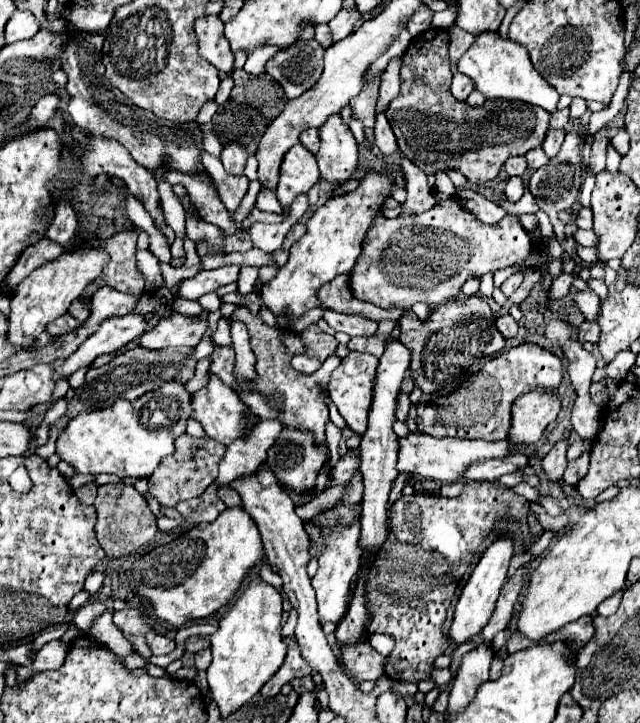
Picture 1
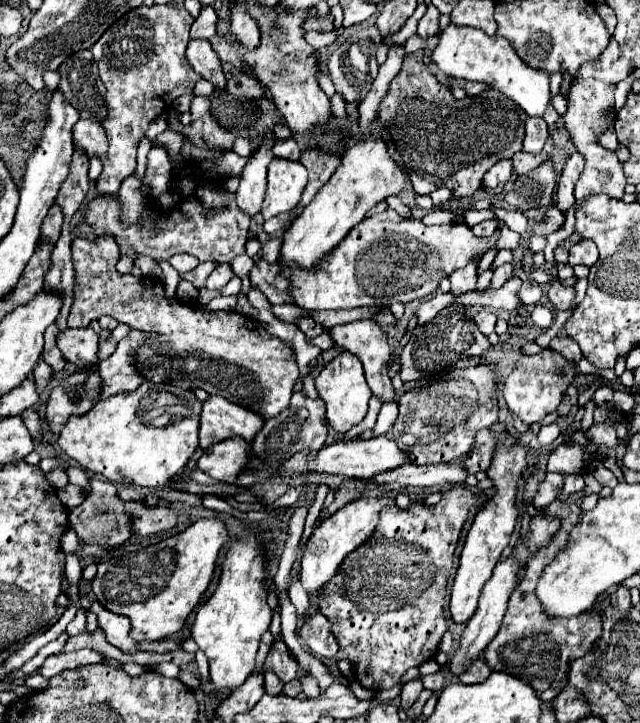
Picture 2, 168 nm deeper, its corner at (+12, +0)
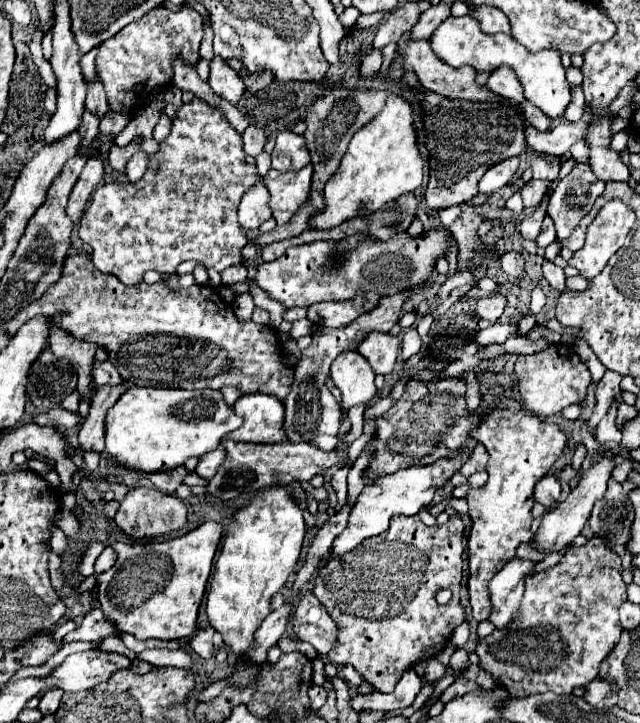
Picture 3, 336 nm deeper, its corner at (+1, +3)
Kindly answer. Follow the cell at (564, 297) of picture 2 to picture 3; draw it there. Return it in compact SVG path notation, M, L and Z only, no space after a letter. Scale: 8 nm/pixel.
M545 260L543 266L541 266L541 270L543 270L543 278L545 278L555 290L565 290L565 274L563 274L563 268L559 268L559 266L555 266L553 262Z

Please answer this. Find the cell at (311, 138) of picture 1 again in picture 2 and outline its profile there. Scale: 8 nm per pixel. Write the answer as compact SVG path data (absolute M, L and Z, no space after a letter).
M292 137L276 139L276 143L272 147L272 153L276 157L284 157L284 159L292 159L292 161L300 159L300 149L298 149L298 145L296 145L296 141Z

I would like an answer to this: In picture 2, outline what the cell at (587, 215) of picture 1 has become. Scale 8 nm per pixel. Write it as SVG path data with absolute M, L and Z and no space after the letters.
M548 207L540 233L542 235L548 235L548 233L560 229L562 225L564 225L564 213L560 213L560 209L556 209L556 207Z

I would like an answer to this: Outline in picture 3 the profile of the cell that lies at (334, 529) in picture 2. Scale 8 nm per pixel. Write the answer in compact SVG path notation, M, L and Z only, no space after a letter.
M461 452L457 456L451 458L439 458L439 462L433 462L429 466L413 466L413 468L403 468L397 470L393 474L381 476L377 480L377 484L369 484L363 488L363 492L359 494L359 500L355 504L355 508L351 510L349 516L349 526L335 538L331 554L345 554L349 550L353 550L355 546L359 546L365 538L371 536L379 536L381 532L387 530L391 516L395 514L403 514L403 516L413 516L417 514L423 506L429 506L435 492L445 488L445 484L451 480L451 476L461 470L461 466L467 462L469 454Z

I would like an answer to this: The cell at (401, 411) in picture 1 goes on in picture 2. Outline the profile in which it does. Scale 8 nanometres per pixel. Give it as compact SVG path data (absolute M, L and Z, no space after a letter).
M360 319L360 321L352 321L352 323L344 323L344 325L334 325L328 329L330 337L334 339L336 345L342 345L346 351L354 353L360 357L362 365L364 365L364 373L366 373L366 381L372 389L372 395L376 395L382 403L390 403L394 401L394 387L392 381L388 377L388 363L390 363L390 347L388 347L388 339L386 333L382 331L382 327L370 319Z

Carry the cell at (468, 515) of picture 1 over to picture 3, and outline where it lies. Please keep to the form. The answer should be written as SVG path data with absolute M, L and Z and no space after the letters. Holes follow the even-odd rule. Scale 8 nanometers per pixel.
M455 514L445 526L427 528L419 516L397 515L391 518L387 534L369 538L351 554L327 558L315 576L313 594L319 598L327 614L339 626L337 644L329 650L329 662L351 664L375 690L391 692L403 670L429 656L437 656L453 630L465 620L459 604L459 588L463 578L463 522ZM379 546L379 550L375 550ZM395 550L395 570L379 570L375 554L391 558ZM419 554L419 558L415 558ZM441 588L453 592L453 600L445 606L437 604L435 594Z

